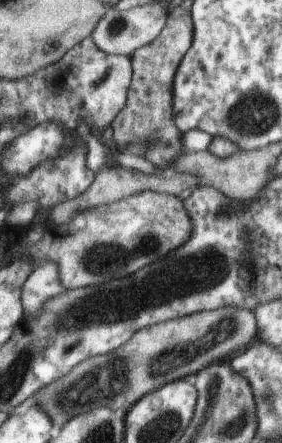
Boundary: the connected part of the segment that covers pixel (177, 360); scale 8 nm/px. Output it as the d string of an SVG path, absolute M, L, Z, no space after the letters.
M226 306L214 311L199 311L192 315L179 317L165 321L138 331L124 346L109 354L87 359L78 365L62 379L51 383L34 398L51 417L53 424L65 426L69 421L83 412L93 410L95 407L107 407L110 409L130 410L138 400L141 400L151 391L166 385L167 383L188 378L190 375L202 371L213 363L222 361L222 358L232 358L234 348L246 346L256 342L256 314L252 309L245 307Z

